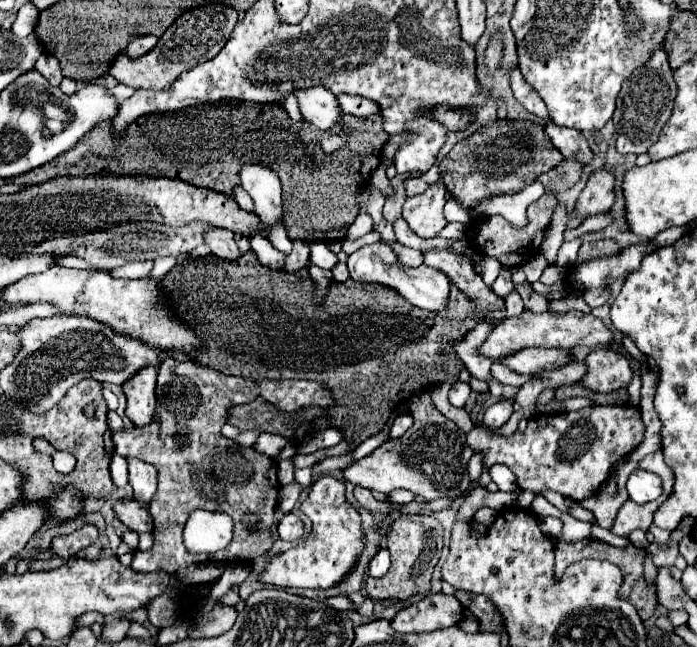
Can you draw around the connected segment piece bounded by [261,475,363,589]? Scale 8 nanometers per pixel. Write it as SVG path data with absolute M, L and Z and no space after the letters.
M321 475L301 503L301 511L313 521L313 531L305 543L277 555L269 567L261 573L261 583L277 587L311 587L327 589L343 579L343 575L355 565L357 555L363 549L361 543L361 517L345 501L345 485L331 475Z

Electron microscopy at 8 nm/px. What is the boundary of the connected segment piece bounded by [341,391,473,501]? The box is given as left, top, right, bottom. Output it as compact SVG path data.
M427 391L415 395L409 401L409 409L415 417L413 427L403 437L387 439L373 453L341 469L343 477L353 485L381 491L385 495L389 495L393 489L407 489L417 497L423 497L425 501L433 501L439 497L457 499L465 495L471 487L467 463L473 453L473 449L469 449L465 441L465 433L435 409Z

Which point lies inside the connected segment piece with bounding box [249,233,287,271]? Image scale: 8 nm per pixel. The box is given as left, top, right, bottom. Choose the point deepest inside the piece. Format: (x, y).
(268, 255)

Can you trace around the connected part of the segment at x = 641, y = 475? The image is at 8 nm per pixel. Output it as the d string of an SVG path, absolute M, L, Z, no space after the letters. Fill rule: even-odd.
M637 469L627 479L627 493L635 503L653 501L661 495L661 479L649 471Z

